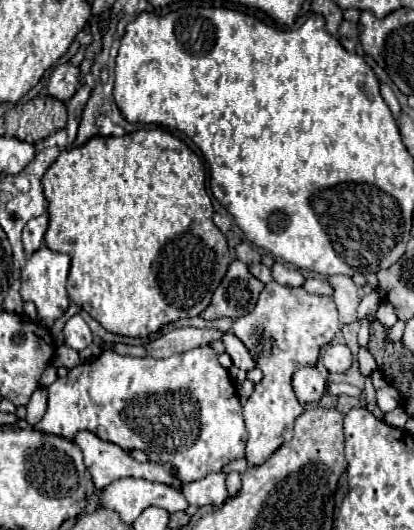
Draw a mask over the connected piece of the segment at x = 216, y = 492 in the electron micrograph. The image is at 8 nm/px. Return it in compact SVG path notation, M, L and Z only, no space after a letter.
M236 459L232 463L228 463L220 475L206 475L204 479L198 479L194 483L188 483L182 491L186 495L186 499L192 505L222 505L228 499L228 491L226 491L226 475L230 471L238 471L244 473L248 469L246 459Z

